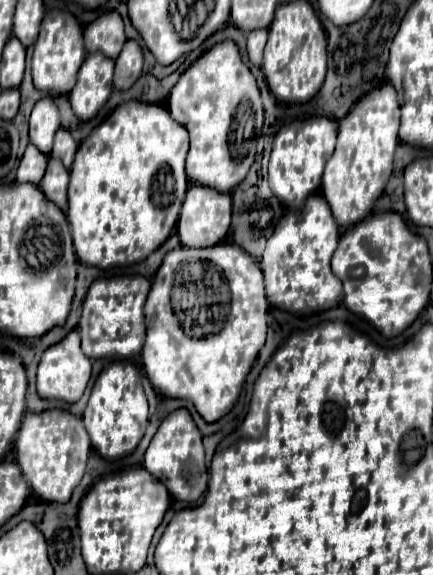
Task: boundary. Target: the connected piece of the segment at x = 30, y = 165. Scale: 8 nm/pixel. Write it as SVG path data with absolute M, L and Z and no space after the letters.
M33 144L27 146L21 162L19 162L19 168L17 168L17 182L19 184L39 184L43 174L45 174L45 168L47 168L47 156L43 156Z

